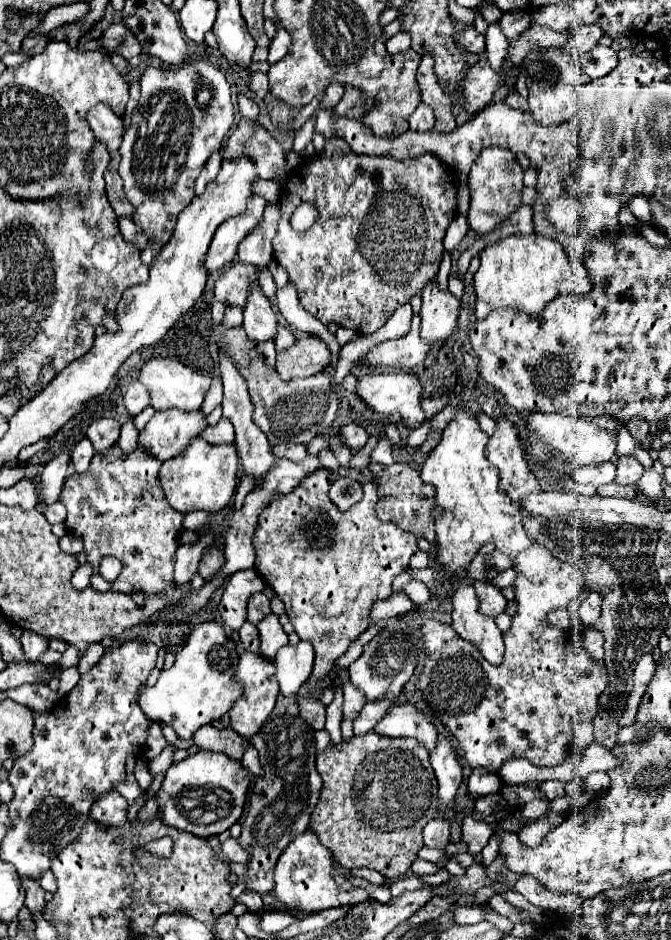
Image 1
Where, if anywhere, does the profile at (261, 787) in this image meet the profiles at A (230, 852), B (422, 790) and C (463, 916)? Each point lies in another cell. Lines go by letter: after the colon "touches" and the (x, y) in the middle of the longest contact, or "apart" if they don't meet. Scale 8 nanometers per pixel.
A: touches (244, 849)
B: touches (320, 789)
C: apart

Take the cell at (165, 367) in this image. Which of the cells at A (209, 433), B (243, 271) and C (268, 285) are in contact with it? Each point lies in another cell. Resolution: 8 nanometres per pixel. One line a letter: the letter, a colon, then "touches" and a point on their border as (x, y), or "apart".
A: apart
B: apart
C: apart

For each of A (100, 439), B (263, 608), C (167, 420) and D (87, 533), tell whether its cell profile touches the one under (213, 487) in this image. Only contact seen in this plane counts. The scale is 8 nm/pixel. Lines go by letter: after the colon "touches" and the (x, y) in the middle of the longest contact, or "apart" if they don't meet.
A: apart
B: apart
C: touches (182, 451)
D: touches (164, 492)

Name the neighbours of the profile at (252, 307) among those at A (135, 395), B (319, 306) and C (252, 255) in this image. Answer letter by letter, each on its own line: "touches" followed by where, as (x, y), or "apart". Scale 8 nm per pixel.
A: apart
B: apart
C: apart

